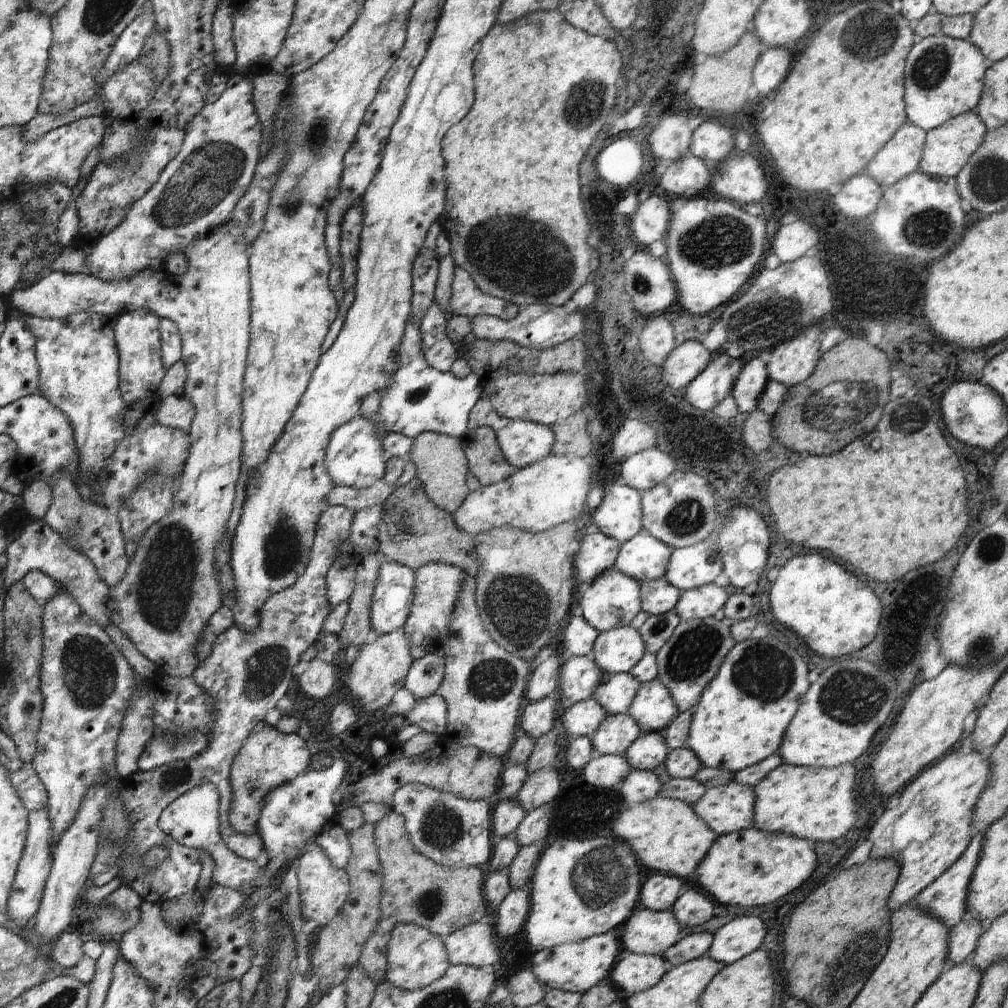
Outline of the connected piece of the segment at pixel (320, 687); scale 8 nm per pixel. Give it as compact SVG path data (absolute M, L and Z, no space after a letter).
M314 656L310 661L310 667L299 676L297 684L310 698L325 702L332 692L332 686L336 682L334 667L331 663Z

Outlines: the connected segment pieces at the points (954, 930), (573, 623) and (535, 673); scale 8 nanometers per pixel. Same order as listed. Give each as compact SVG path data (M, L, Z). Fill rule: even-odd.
M978 919L960 921L949 929L948 965L963 963L976 948L982 928Z
M572 617L564 628L561 645L572 657L590 656L594 641L601 632L590 626L584 617Z
M557 655L548 657L532 669L527 682L528 704L550 696L559 687L560 669Z

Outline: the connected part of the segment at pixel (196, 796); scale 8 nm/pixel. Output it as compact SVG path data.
M204 783L186 791L181 797L173 800L159 818L159 827L181 845L204 851L214 861L212 879L225 887L239 891L243 886L252 885L259 867L254 861L246 860L230 849L222 840L219 824L219 794L213 784Z

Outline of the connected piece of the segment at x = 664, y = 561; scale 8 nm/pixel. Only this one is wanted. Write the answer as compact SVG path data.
M646 529L621 544L614 569L639 583L665 576L673 548L654 538Z

